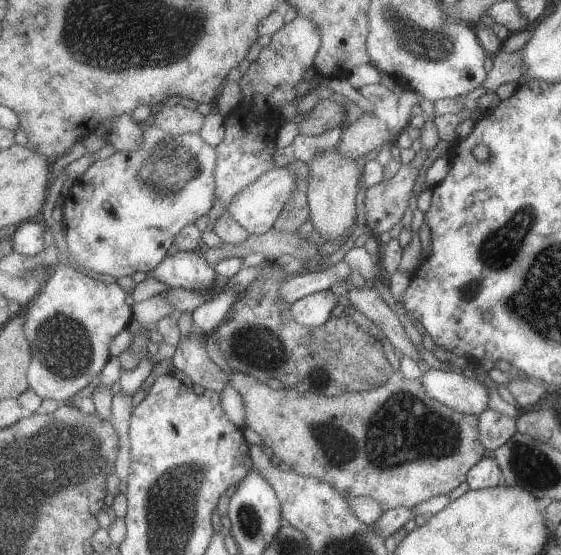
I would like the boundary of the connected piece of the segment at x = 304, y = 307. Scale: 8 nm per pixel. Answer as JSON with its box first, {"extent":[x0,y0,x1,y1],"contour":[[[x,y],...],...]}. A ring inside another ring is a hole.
{"extent":[290,290,338,328],"contour":[[[331,290],[320,291],[296,301],[290,312],[299,325],[314,328],[325,325],[331,311],[338,305],[338,296]]]}

